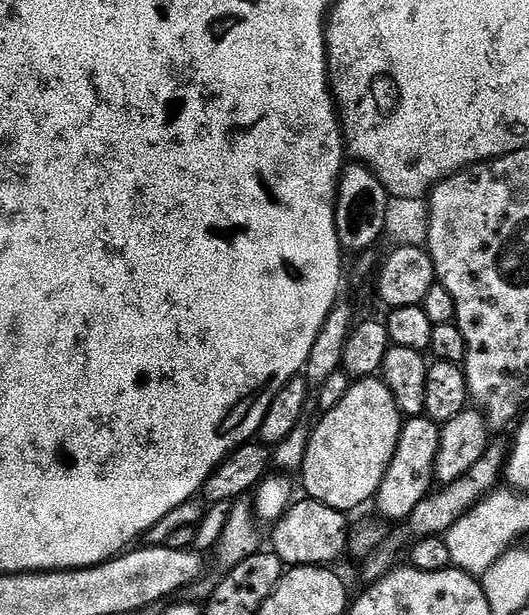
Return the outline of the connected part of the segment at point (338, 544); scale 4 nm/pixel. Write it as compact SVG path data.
M298 499L280 520L272 525L273 544L271 551L286 566L333 566L341 555L346 555L351 539L350 517L337 508L318 500Z

